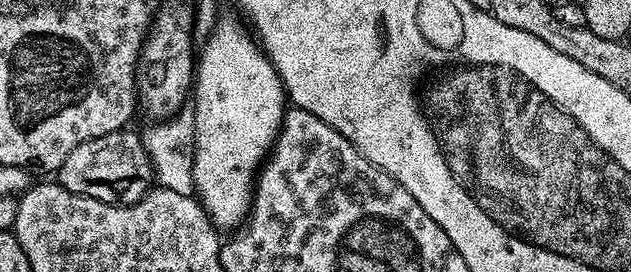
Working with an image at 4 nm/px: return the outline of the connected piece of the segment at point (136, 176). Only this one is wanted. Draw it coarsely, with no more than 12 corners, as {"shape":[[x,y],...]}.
{"shape":[[141,134],[76,145],[57,182],[119,207],[156,178]]}

